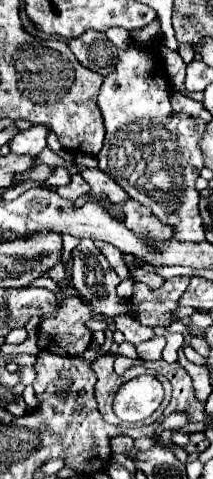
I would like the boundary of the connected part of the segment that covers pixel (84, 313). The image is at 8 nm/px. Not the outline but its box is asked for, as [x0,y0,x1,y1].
[41,297,93,357]

